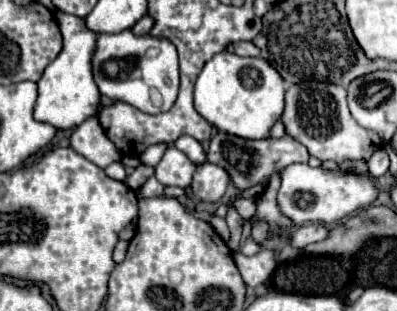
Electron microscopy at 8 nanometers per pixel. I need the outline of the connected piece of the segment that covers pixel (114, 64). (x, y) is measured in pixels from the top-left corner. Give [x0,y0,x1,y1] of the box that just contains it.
[94,30,178,114]

